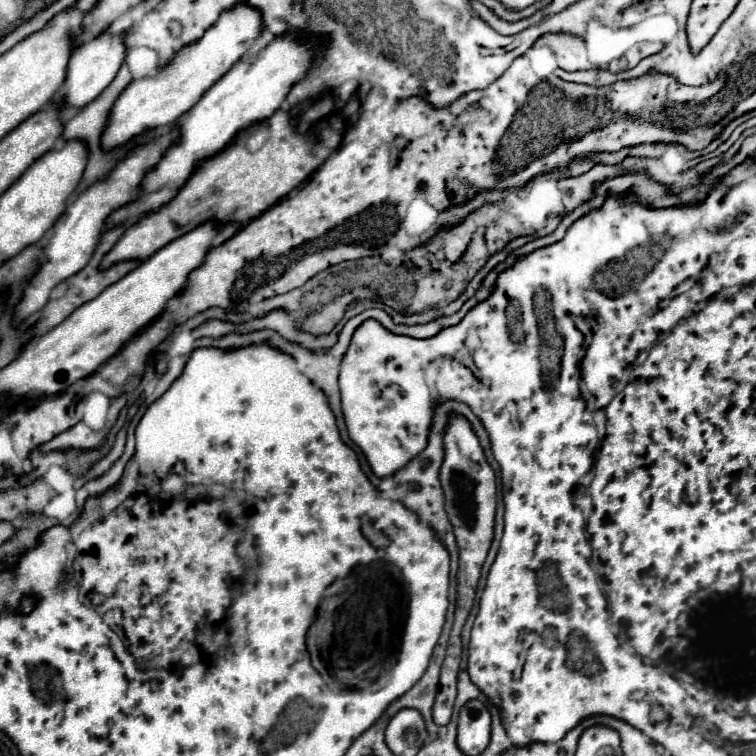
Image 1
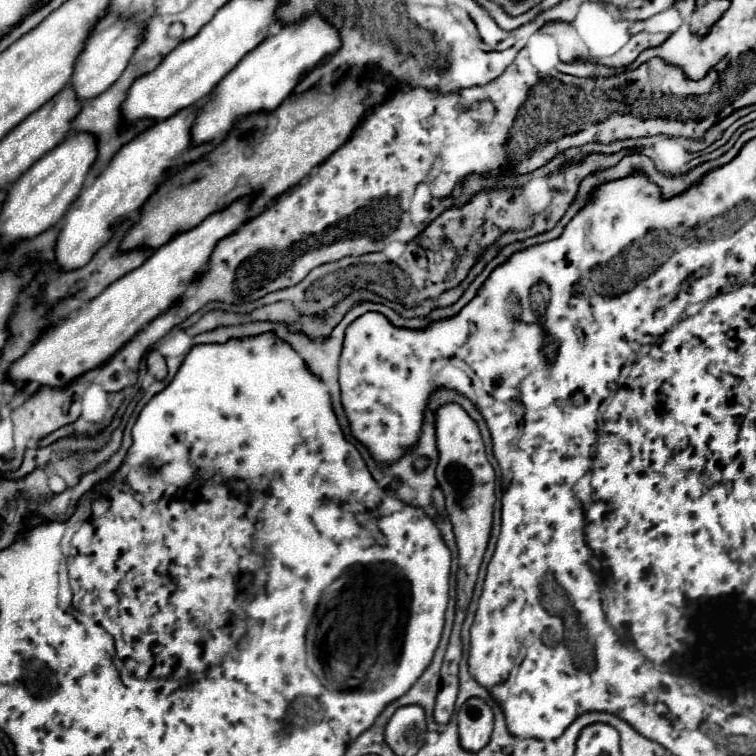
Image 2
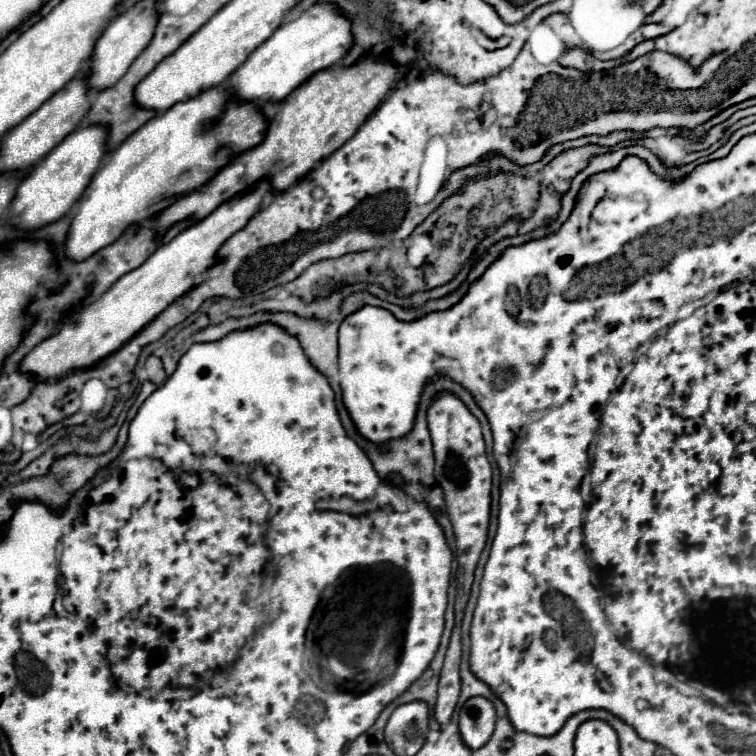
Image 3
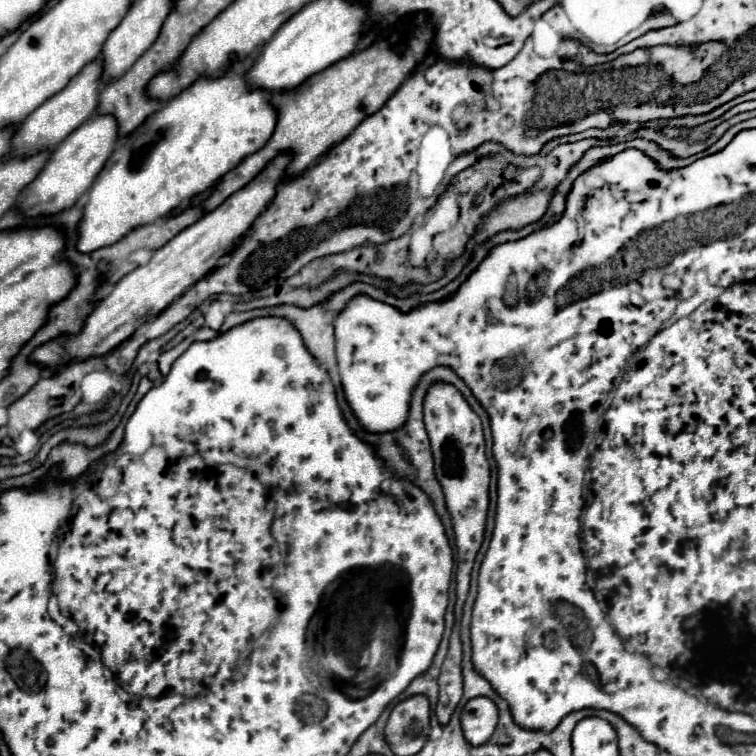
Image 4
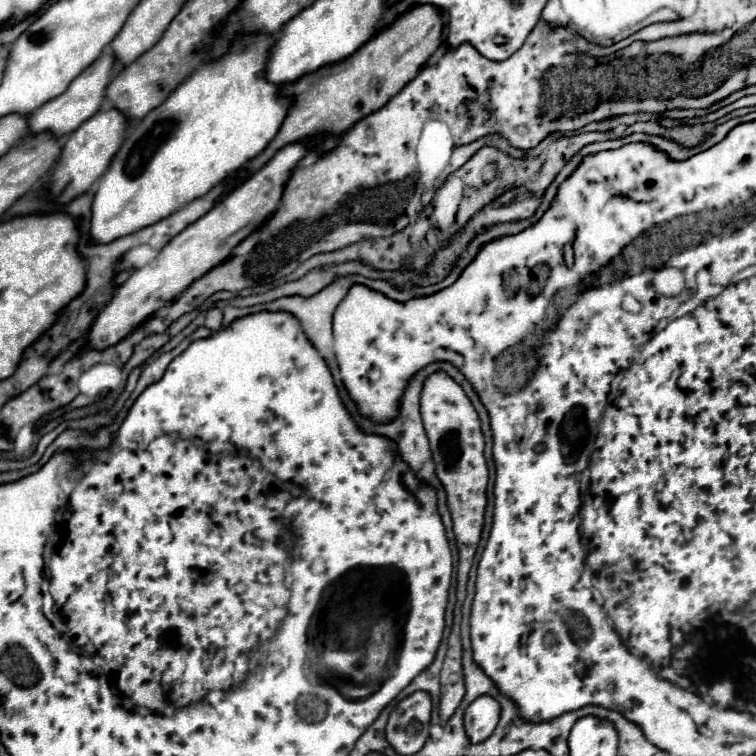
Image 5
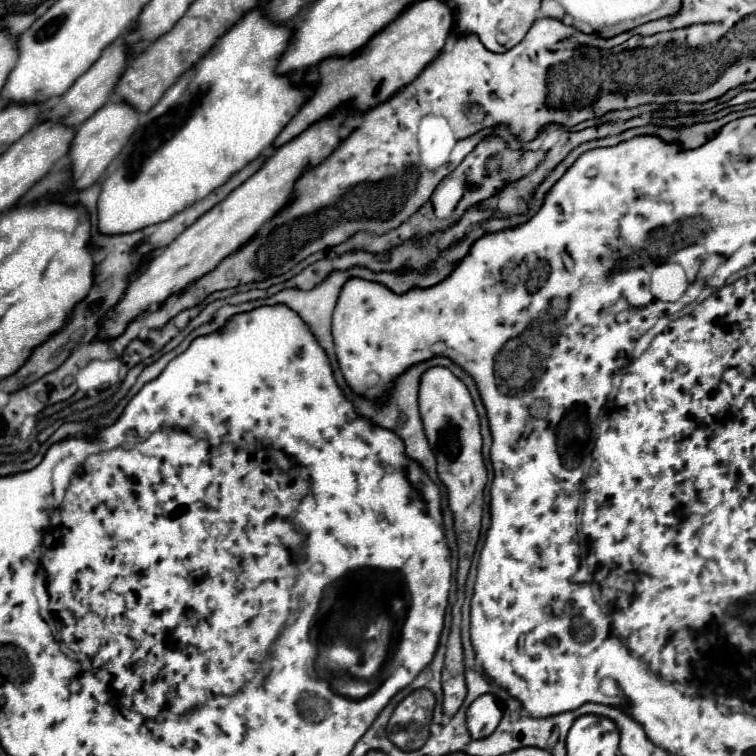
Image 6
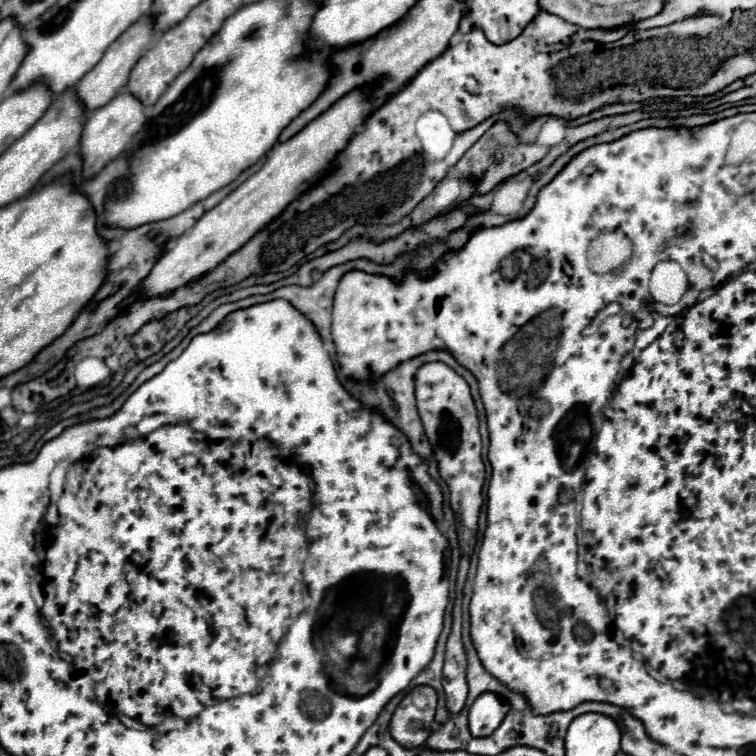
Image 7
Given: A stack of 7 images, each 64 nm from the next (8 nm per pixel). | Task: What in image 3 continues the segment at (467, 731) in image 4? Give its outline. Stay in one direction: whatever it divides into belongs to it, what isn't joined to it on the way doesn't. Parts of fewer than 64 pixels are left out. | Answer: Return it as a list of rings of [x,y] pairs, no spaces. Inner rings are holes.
[[[470,698],[460,710],[460,734],[468,748],[476,750],[484,746],[496,724],[496,710],[488,698]]]

